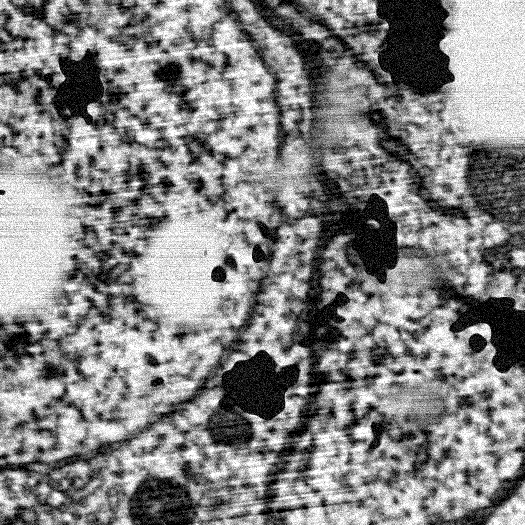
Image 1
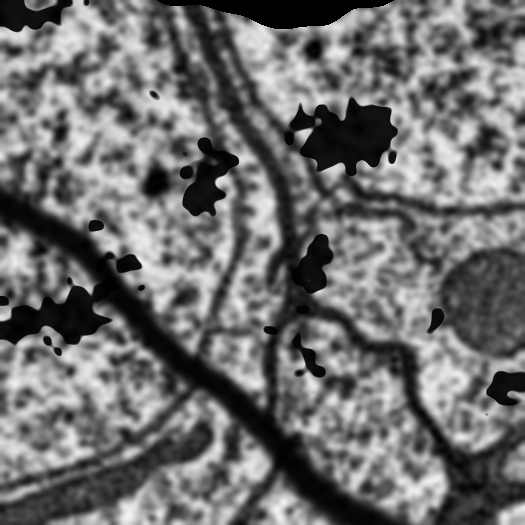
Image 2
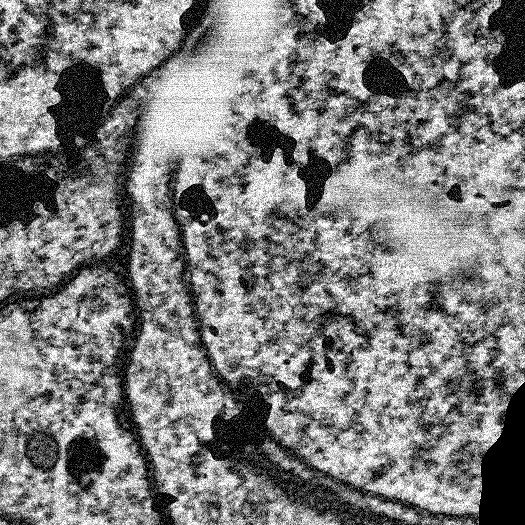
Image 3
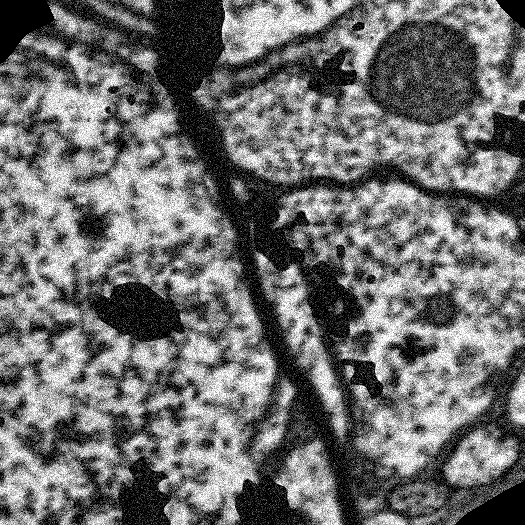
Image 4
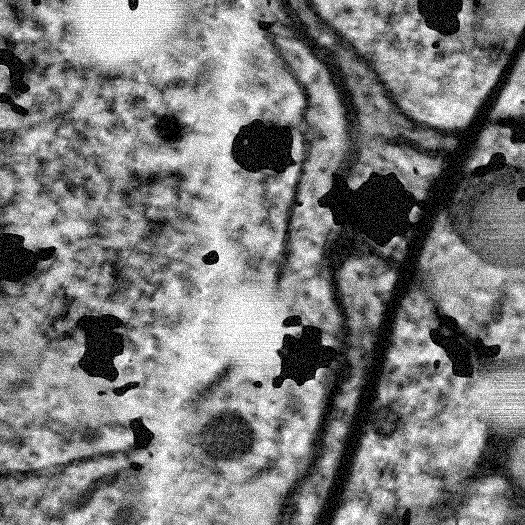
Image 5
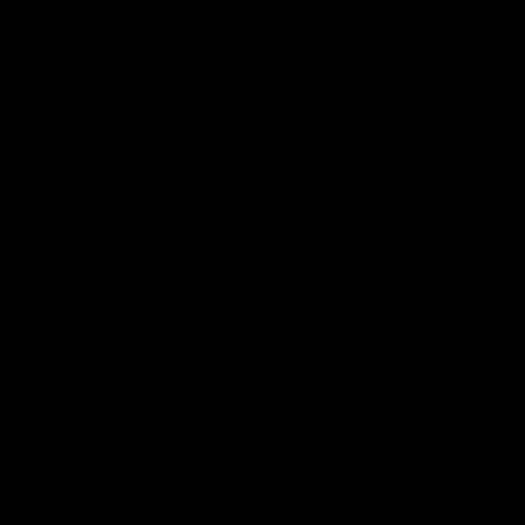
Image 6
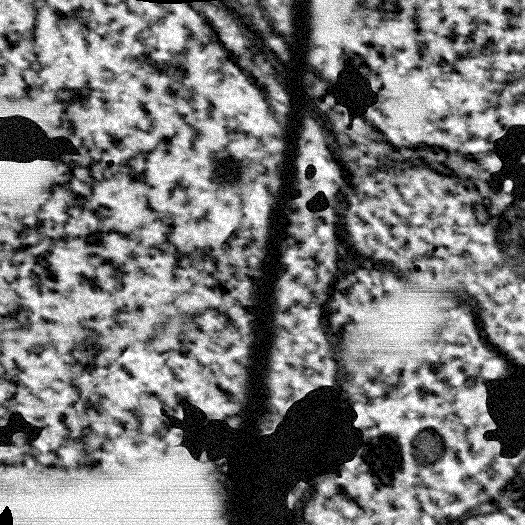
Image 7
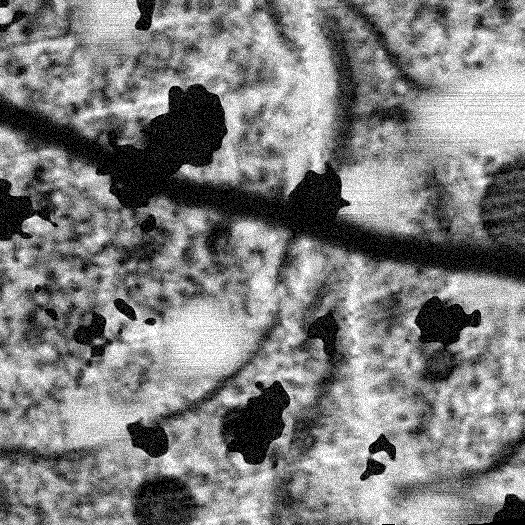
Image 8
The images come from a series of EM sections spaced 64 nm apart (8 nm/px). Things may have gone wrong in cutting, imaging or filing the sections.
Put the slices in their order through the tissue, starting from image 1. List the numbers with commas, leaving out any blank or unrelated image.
1, 8, 5, 4, 2, 7, 3

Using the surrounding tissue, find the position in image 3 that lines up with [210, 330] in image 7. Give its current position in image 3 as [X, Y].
[311, 327]

